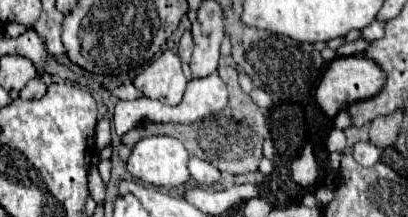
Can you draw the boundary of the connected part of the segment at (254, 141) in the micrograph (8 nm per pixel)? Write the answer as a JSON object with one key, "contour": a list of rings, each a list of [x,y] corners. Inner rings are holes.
{"contour":[[[220,66],[218,74],[226,82],[228,94],[230,94],[228,106],[222,112],[218,112],[210,118],[192,122],[192,124],[148,124],[148,122],[144,122],[138,128],[126,132],[122,136],[122,142],[132,148],[140,138],[146,138],[146,136],[156,136],[156,134],[174,136],[180,142],[184,142],[184,146],[190,154],[204,158],[206,162],[210,162],[212,166],[216,166],[222,172],[230,172],[230,174],[254,172],[262,160],[262,142],[265,142],[270,136],[266,118],[254,116],[254,112],[264,112],[264,110],[260,106],[256,106],[252,102],[252,98],[240,88],[236,68]],[[236,112],[238,112],[238,116],[236,116]]]}

